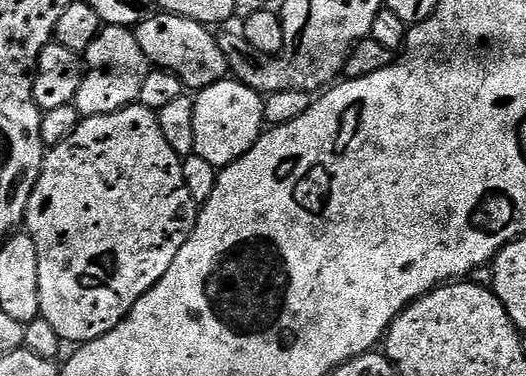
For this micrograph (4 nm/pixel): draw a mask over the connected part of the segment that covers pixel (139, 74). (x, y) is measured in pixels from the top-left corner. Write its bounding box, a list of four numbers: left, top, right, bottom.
[75,26,151,117]

